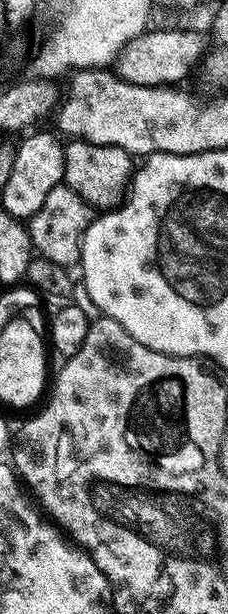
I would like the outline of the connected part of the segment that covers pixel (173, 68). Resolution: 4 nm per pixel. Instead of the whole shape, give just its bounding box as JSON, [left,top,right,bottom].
[112,30,208,86]

